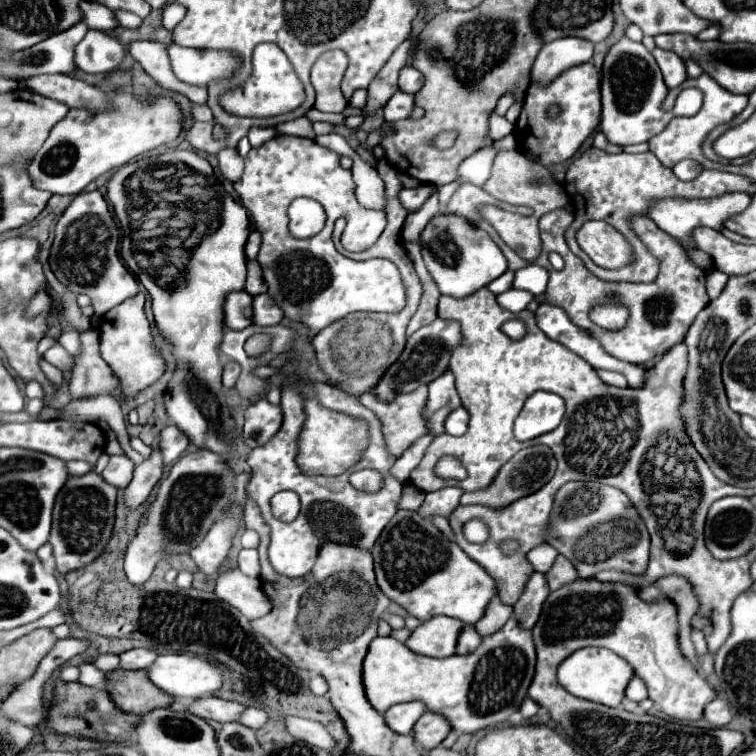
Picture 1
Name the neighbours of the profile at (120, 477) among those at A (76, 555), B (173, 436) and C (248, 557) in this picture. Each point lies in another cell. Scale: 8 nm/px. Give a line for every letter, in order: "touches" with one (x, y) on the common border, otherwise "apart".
A: touches (108, 482)
B: apart
C: apart

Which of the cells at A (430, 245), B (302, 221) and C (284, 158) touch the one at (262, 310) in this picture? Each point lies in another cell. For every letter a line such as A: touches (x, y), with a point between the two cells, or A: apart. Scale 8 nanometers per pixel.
A: apart
B: apart
C: touches (276, 304)

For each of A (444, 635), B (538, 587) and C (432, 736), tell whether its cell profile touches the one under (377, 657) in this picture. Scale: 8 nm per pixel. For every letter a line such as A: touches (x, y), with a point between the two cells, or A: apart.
A: touches (424, 654)
B: touches (520, 624)
C: touches (442, 715)

